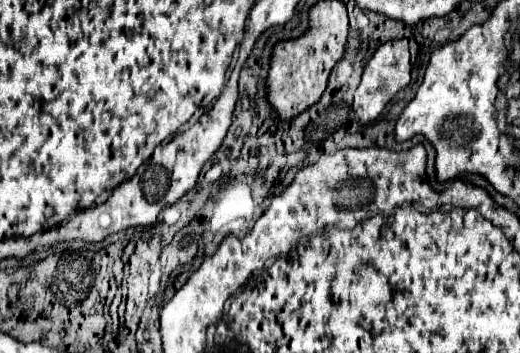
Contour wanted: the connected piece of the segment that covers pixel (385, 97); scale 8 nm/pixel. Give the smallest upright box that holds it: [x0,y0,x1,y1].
[354,39,411,125]

